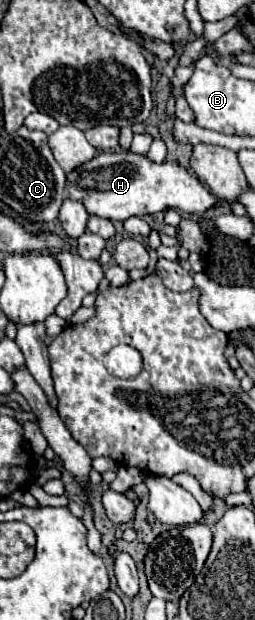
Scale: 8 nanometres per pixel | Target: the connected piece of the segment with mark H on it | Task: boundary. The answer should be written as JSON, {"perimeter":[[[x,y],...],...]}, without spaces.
{"perimeter":[[[131,152],[99,154],[87,164],[71,170],[67,174],[67,198],[79,200],[91,216],[107,218],[111,222],[123,222],[129,216],[157,214],[167,208],[179,208],[189,214],[199,214],[219,202],[211,194],[211,190],[203,182],[199,182],[195,174],[189,174],[181,164],[155,164],[149,158]]]}

